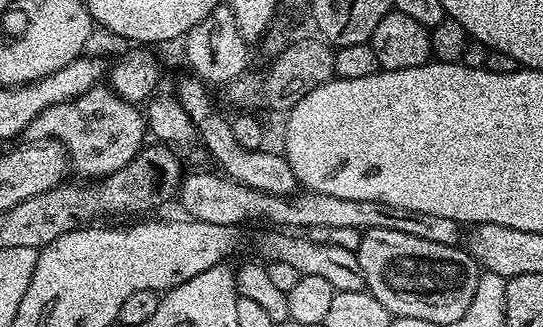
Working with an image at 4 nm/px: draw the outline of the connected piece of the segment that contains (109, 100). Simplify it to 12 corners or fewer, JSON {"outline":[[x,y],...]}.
{"outline":[[105,84],[47,108],[30,142],[60,142],[74,175],[119,172],[147,118]]}

